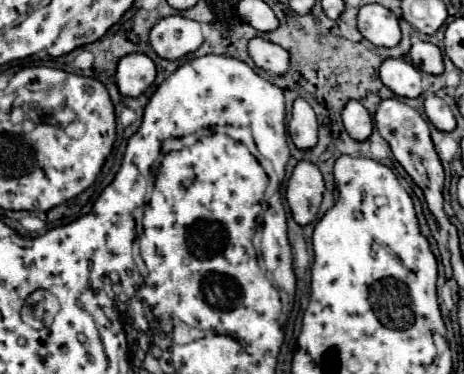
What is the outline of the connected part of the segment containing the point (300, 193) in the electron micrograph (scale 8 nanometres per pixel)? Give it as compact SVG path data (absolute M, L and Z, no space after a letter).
M300 161L294 167L286 189L286 201L290 205L294 221L302 227L312 223L318 215L322 197L324 197L322 173L318 171L316 165Z

